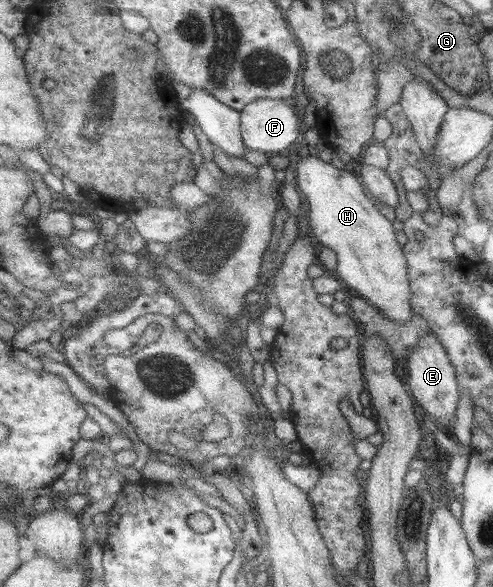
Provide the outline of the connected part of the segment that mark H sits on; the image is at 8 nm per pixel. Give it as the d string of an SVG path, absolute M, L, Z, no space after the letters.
M315 153L298 161L295 173L297 188L308 202L312 235L323 247L337 252L336 273L389 319L397 323L412 322L413 289L404 246L397 241L392 221L377 209L361 177L338 169Z

